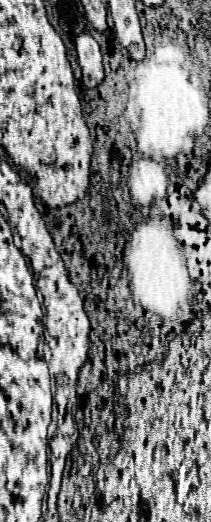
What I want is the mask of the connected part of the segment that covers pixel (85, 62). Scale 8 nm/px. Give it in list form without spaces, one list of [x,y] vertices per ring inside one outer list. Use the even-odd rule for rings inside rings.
[[[81,33],[75,39],[75,45],[77,45],[79,67],[83,71],[83,85],[97,87],[103,81],[103,61],[97,41],[89,33]]]

